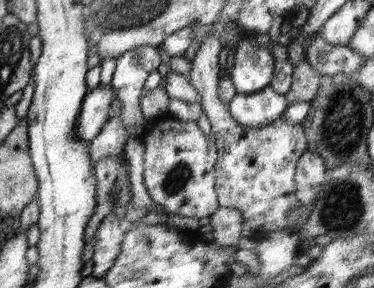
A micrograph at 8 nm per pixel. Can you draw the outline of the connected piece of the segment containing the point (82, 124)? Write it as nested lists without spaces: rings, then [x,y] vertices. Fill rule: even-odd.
[[[99,85],[88,90],[82,105],[78,120],[76,120],[76,135],[83,142],[90,143],[101,129],[107,124],[111,115],[111,102],[115,98],[116,90],[108,85]]]

